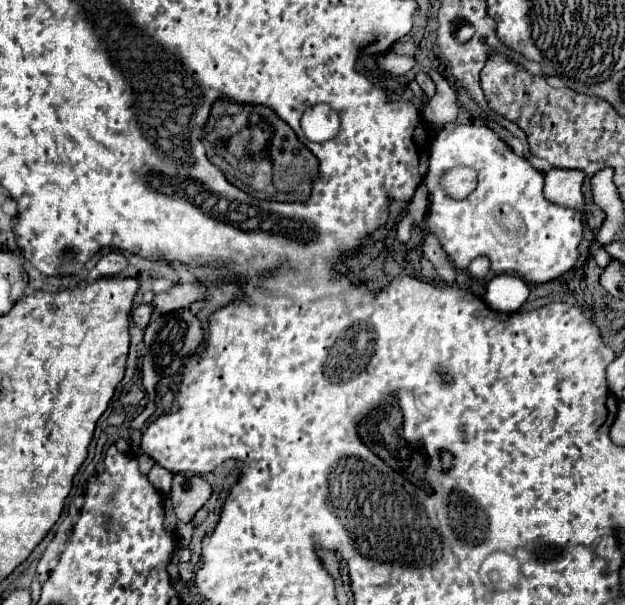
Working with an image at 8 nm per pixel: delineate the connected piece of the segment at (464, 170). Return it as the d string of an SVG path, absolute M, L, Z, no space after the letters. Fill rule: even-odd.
M468 166L452 168L442 176L442 188L454 200L466 198L476 188L476 172Z

